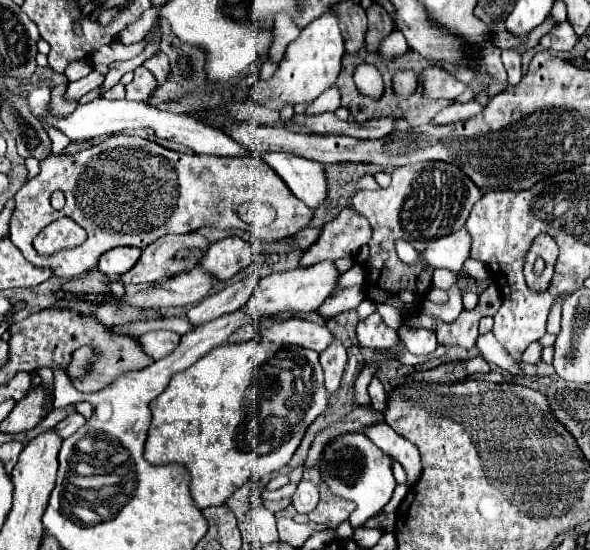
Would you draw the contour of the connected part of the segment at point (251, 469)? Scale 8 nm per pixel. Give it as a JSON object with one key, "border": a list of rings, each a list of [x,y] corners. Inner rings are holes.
{"border":[[[247,341],[247,343],[237,343],[237,345],[221,345],[215,347],[213,351],[209,351],[205,357],[201,357],[197,363],[193,363],[189,369],[173,375],[173,379],[169,381],[169,385],[165,387],[165,391],[153,399],[153,403],[149,403],[151,409],[151,425],[147,431],[147,441],[145,441],[145,461],[151,465],[167,465],[167,463],[181,463],[189,475],[191,475],[191,483],[189,483],[189,493],[191,499],[195,503],[195,507],[199,509],[207,509],[213,505],[223,505],[231,493],[235,489],[239,489],[241,485],[245,485],[249,479],[257,481],[259,473],[257,473],[257,461],[259,457],[265,455],[265,477],[271,475],[273,471],[279,471],[281,467],[285,467],[289,463],[289,455],[293,455],[305,435],[305,429],[315,421],[317,415],[321,415],[327,407],[327,391],[323,387],[323,369],[319,365],[319,355],[315,351],[309,349],[283,349],[281,345],[275,343],[265,343],[265,341]]]}

